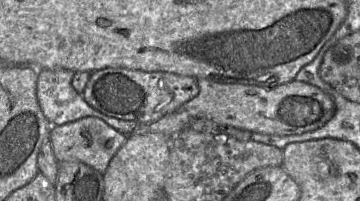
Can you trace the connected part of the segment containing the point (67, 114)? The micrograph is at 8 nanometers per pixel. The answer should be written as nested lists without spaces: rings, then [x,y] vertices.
[[[67,69],[39,70],[36,85],[37,100],[44,116],[52,126],[63,125],[84,117],[97,117],[123,134],[129,135],[133,133],[139,123],[107,116],[92,108],[84,100],[82,95],[78,93],[71,84],[74,73],[74,71]]]

